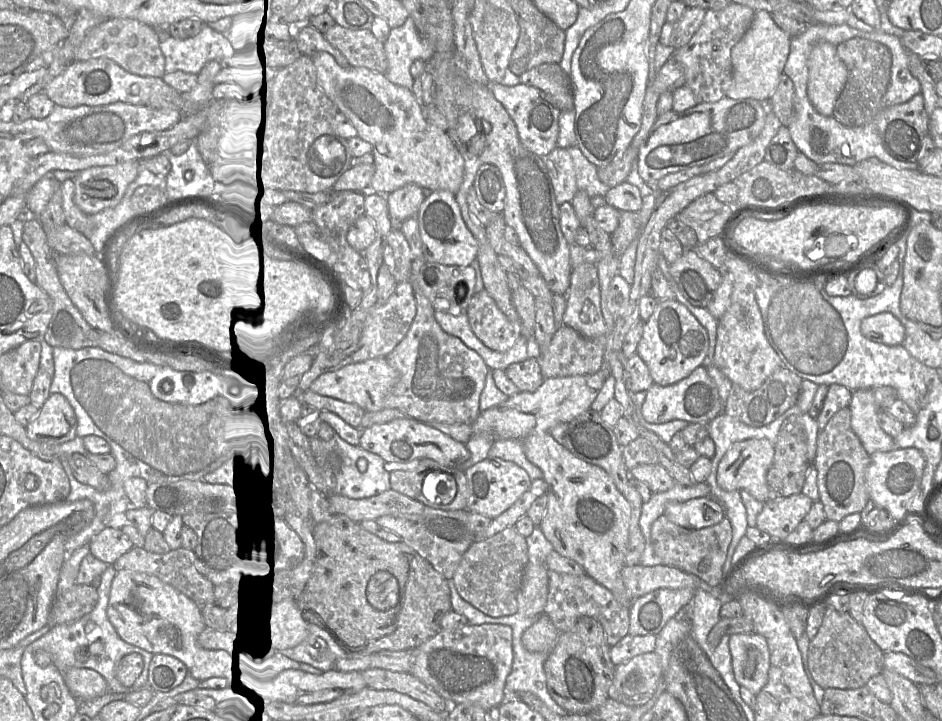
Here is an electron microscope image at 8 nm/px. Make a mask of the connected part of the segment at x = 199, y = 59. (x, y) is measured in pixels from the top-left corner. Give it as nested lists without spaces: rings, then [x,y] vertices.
[[[203,25],[200,32],[185,40],[165,35],[160,42],[165,58],[165,73],[182,71],[198,75],[210,61],[218,61],[223,66],[234,54],[228,40],[222,33]]]

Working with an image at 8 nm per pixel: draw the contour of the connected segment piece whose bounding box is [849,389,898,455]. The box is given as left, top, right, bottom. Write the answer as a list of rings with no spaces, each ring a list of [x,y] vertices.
[[[871,389],[852,391],[850,401],[851,427],[869,455],[898,449],[894,438],[883,431],[878,423],[878,407]]]

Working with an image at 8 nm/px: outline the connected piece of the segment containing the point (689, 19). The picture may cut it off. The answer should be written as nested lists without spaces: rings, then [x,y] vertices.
[[[700,7],[686,8],[675,22],[665,22],[662,27],[659,43],[675,49],[686,45],[699,29],[706,10]]]

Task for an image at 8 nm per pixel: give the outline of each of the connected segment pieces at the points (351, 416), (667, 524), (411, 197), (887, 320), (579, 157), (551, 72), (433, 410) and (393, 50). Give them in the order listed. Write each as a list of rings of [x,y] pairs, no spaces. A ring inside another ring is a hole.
[[[310,389],[296,395],[299,396],[302,404],[307,403],[312,405],[319,411],[331,411],[339,415],[351,426],[355,428],[361,427],[361,421],[366,411],[364,411],[360,406],[356,404],[344,402],[328,396],[323,396],[311,391]]]
[[[661,515],[652,523],[650,538],[655,555],[661,558],[666,566],[696,575],[710,586],[717,586],[720,580],[723,580],[723,565],[732,540],[732,527],[727,517],[724,516],[713,526],[687,529]]]
[[[407,184],[385,196],[389,216],[395,223],[394,228],[399,229],[405,220],[417,216],[425,200],[423,189],[416,184]]]
[[[889,312],[864,318],[861,322],[861,332],[871,341],[890,346],[901,345],[905,337],[903,324]]]
[[[576,145],[568,148],[568,151],[575,168],[578,189],[585,191],[591,198],[599,194],[604,197],[610,188],[606,188],[599,179],[598,167],[588,161]]]
[[[543,64],[520,76],[520,83],[538,88],[555,100],[562,111],[574,109],[574,90],[570,76],[560,64]]]
[[[423,255],[413,259],[409,282],[416,301],[416,315],[403,340],[385,357],[399,373],[399,380],[386,395],[384,408],[401,411],[422,423],[472,424],[481,413],[480,395],[488,366],[482,357],[458,337],[446,333],[435,319],[435,309],[418,286],[418,275],[426,263]]]
[[[409,16],[403,25],[390,30],[384,49],[388,60],[385,77],[395,85],[412,90],[412,63],[416,60],[427,63],[435,52],[435,45],[420,34]]]

